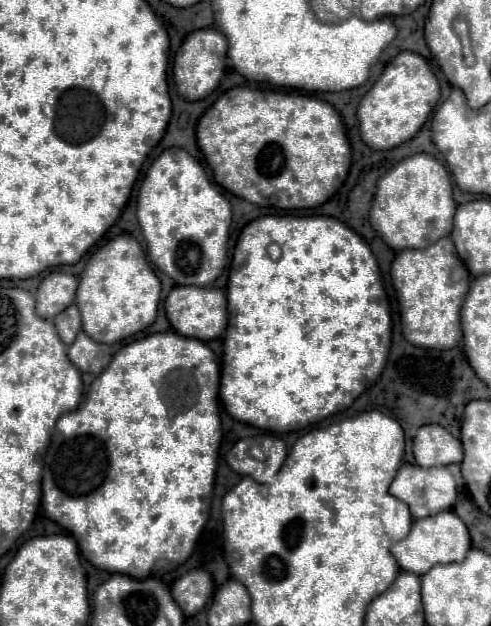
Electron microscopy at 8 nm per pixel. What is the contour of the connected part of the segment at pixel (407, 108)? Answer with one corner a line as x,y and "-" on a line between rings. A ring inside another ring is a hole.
400,52
360,100
358,124
360,136
372,150
390,150
416,136
440,98
440,86
428,62
414,52

